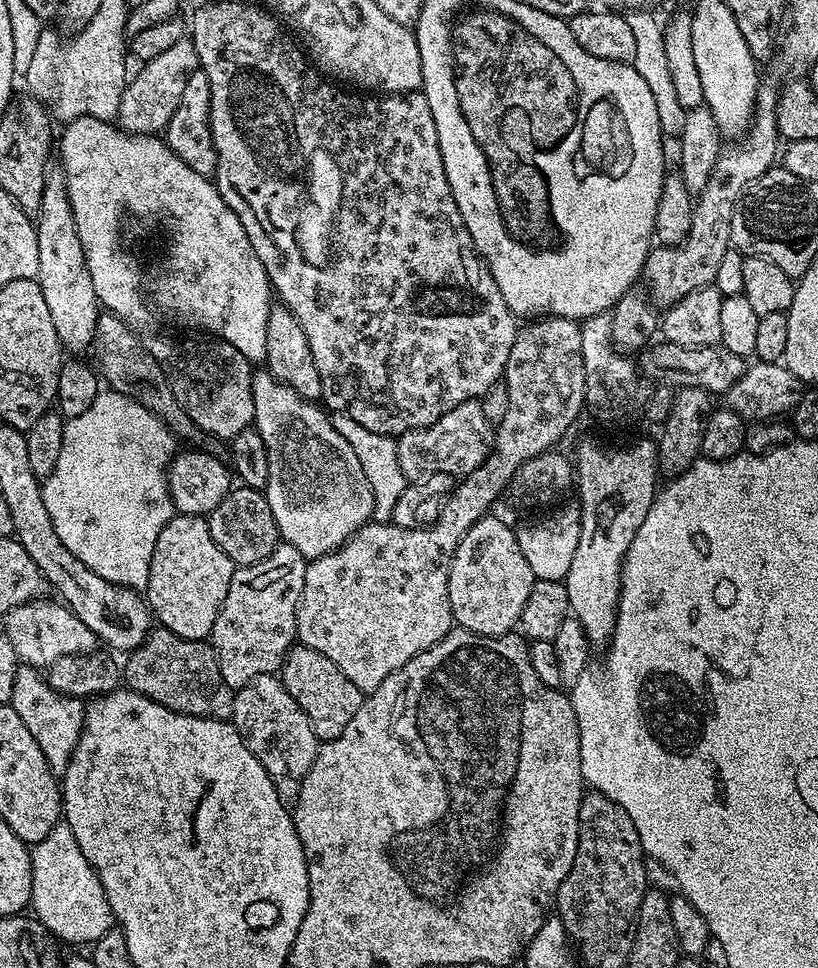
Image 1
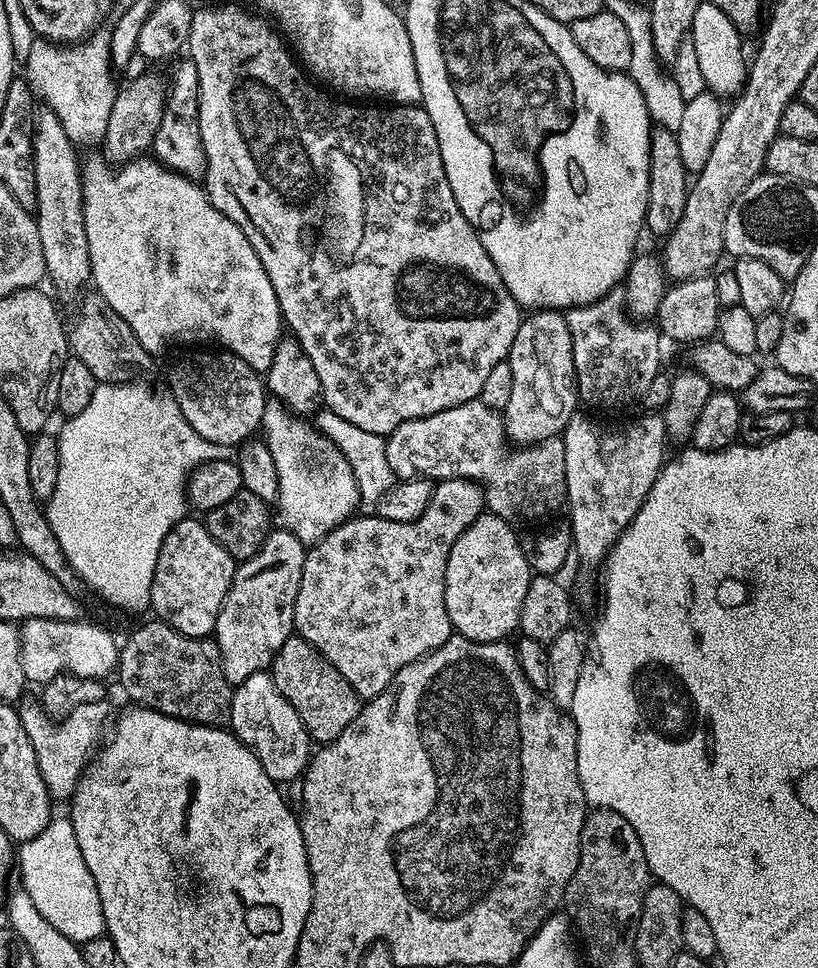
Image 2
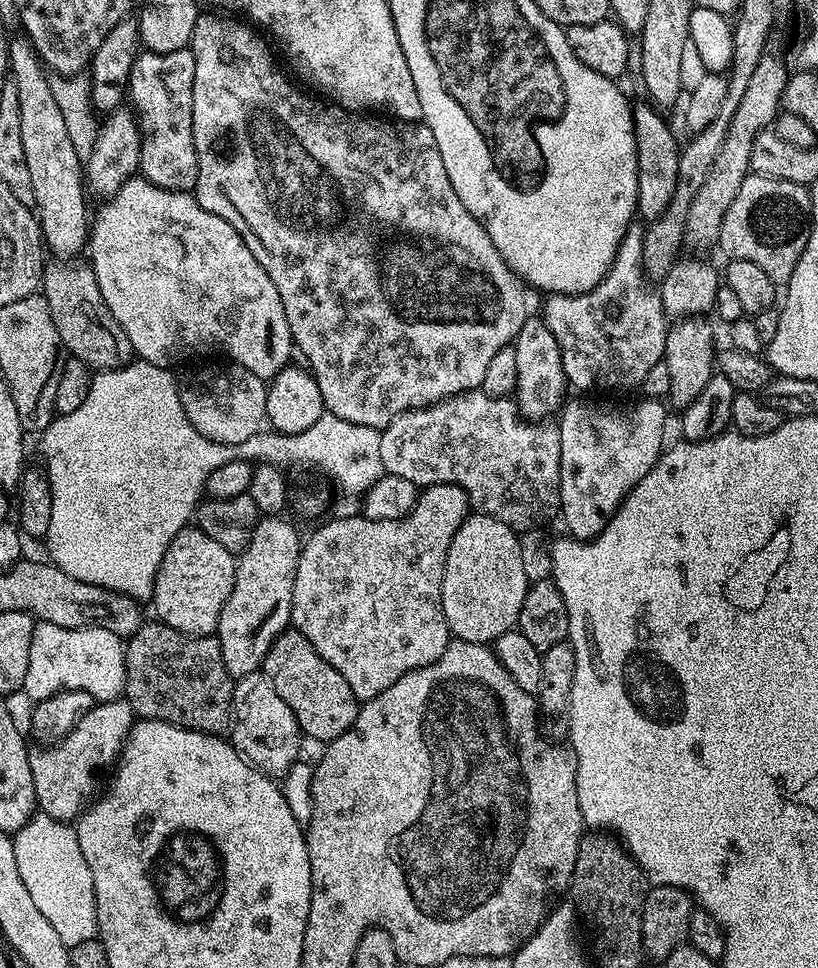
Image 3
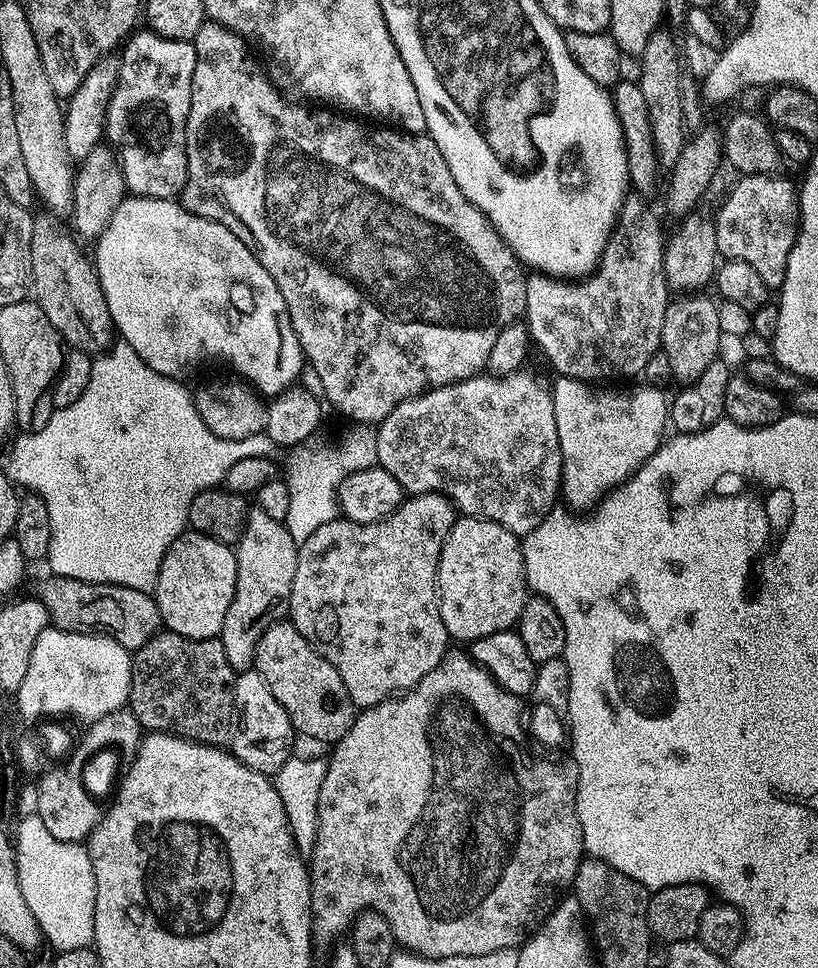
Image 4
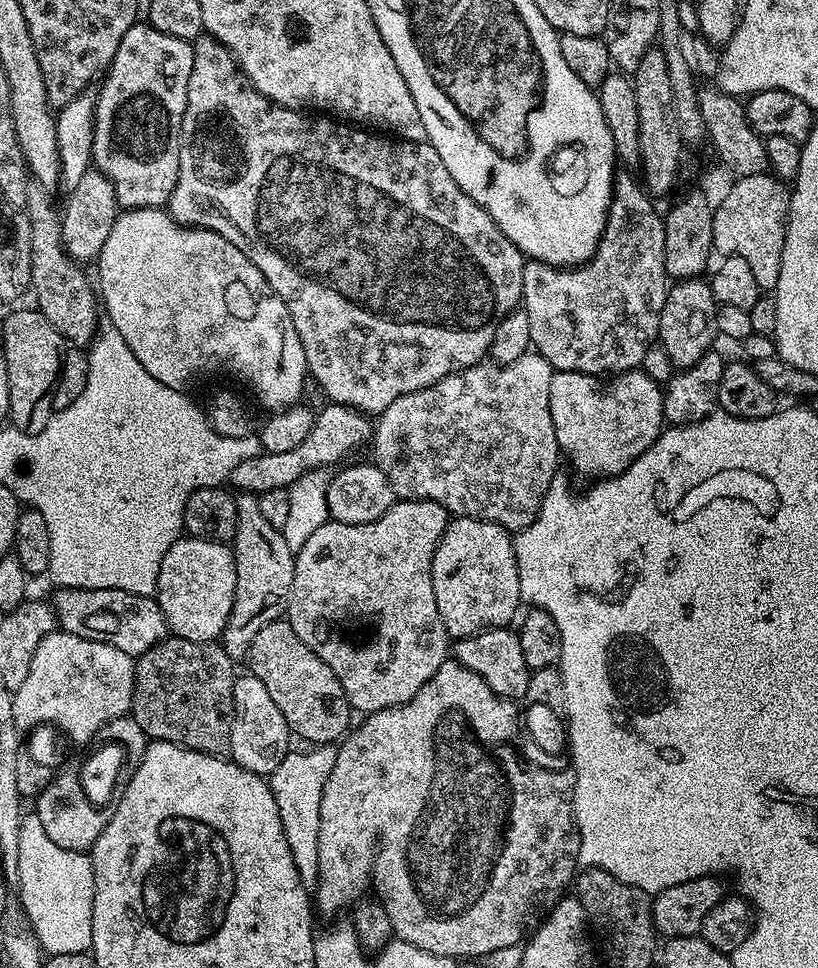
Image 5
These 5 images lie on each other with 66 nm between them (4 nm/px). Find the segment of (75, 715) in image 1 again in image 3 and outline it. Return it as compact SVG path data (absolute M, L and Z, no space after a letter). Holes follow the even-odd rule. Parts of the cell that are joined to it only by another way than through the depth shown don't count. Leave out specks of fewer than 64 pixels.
M127 698L105 700L89 709L59 743L37 747L37 752L35 749L30 755L37 809L55 820L75 821L89 803L88 791L92 788L96 768L111 765L119 757L133 723L134 713Z

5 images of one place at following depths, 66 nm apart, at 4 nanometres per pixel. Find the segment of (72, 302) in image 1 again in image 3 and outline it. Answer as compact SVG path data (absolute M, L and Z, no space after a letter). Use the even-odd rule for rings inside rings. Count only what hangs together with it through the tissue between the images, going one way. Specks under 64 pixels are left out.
M23 34L14 35L9 39L8 42L8 66L10 69L10 75L12 75L16 80L16 85L18 86L18 107L22 110L22 150L26 150L26 167L30 169L30 182L34 186L34 198L36 199L35 207L38 209L38 219L40 222L40 233L44 235L44 243L46 245L47 251L51 253L53 257L71 261L80 251L85 251L86 245L90 240L90 212L88 216L88 204L84 201L84 196L86 197L86 172L82 167L81 162L78 160L77 154L74 152L74 145L70 142L70 136L66 132L65 118L62 118L62 113L58 108L58 104L54 100L54 94L51 92L51 86L49 84L49 77L46 75L46 70L42 65L42 61L36 54L35 48L33 48L31 42L29 42L27 36Z

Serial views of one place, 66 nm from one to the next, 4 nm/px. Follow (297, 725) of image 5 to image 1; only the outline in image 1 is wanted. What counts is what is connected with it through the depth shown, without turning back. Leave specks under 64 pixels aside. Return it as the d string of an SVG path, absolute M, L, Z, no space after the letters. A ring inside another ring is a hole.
M302 643L288 649L278 675L286 686L286 694L290 694L290 698L302 706L302 714L310 718L310 726L314 726L314 734L320 742L338 738L338 734L346 730L350 718L358 714L358 706L362 706L364 701L365 693L360 692L342 670L338 670L326 654L318 654L318 650L307 648Z

